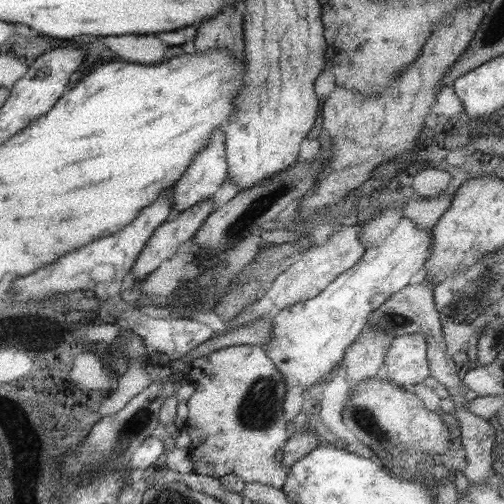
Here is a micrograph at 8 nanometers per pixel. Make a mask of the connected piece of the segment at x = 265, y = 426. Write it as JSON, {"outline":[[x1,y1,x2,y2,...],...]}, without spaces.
{"outline":[[240,344,236,346,228,346,226,348,210,352,208,355,194,359,191,367,192,369,186,375,186,381,195,385,195,391,194,394,192,394,192,396,187,400,189,413,184,429,188,432,188,436,191,438,191,442,187,450,189,451,190,459,193,464,192,472,202,474,202,476,212,476,212,478,217,479,226,475,234,474,238,476,240,480,243,480,244,483,258,483,277,489,282,488,282,484,284,484,288,476,290,467,286,467,282,465,280,461,276,460,276,452,278,452,278,449,283,447,286,439,288,439,291,435,291,424,286,422,284,419,284,408,282,407,288,390,286,388,286,379,284,379,284,375,278,371,276,365,272,362,272,360,270,360,270,357,266,355,264,346,262,346,262,344]]}

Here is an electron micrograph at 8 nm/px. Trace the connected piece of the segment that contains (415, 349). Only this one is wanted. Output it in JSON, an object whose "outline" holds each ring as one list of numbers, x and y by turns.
{"outline":[[420,332,394,337,384,357,390,380,396,384,419,384,430,376,428,342]]}

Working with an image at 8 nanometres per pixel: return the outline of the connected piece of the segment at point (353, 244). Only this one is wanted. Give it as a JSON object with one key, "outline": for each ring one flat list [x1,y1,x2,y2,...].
{"outline":[[360,224,344,226,340,232,338,231,338,234,332,232,326,242,318,242,318,244,314,242,306,248,301,253,301,259,294,262,281,275,275,276,268,293,252,304,254,320,272,317,290,305,319,296,320,292,323,292,334,280,337,280,343,272,358,264,362,255,367,251,358,236,360,236]]}

